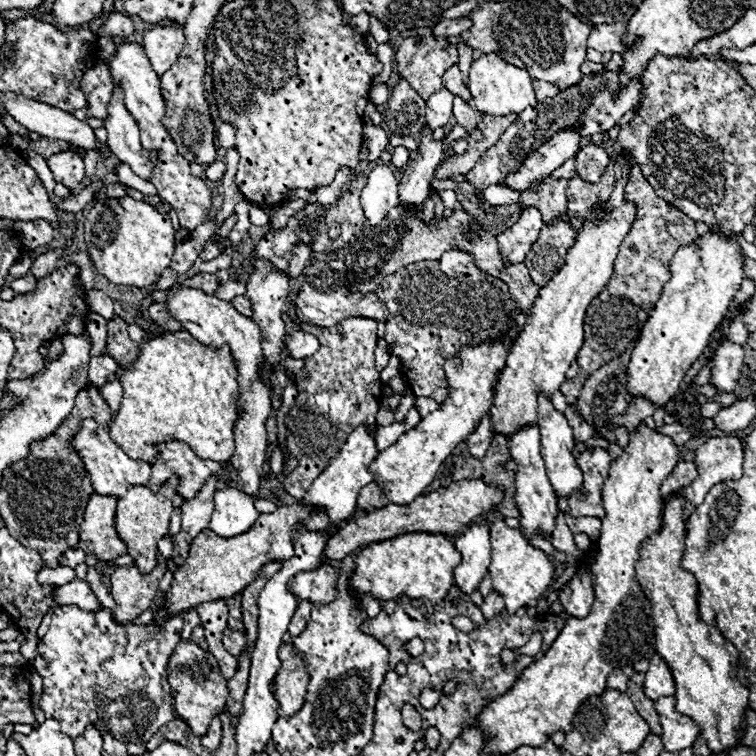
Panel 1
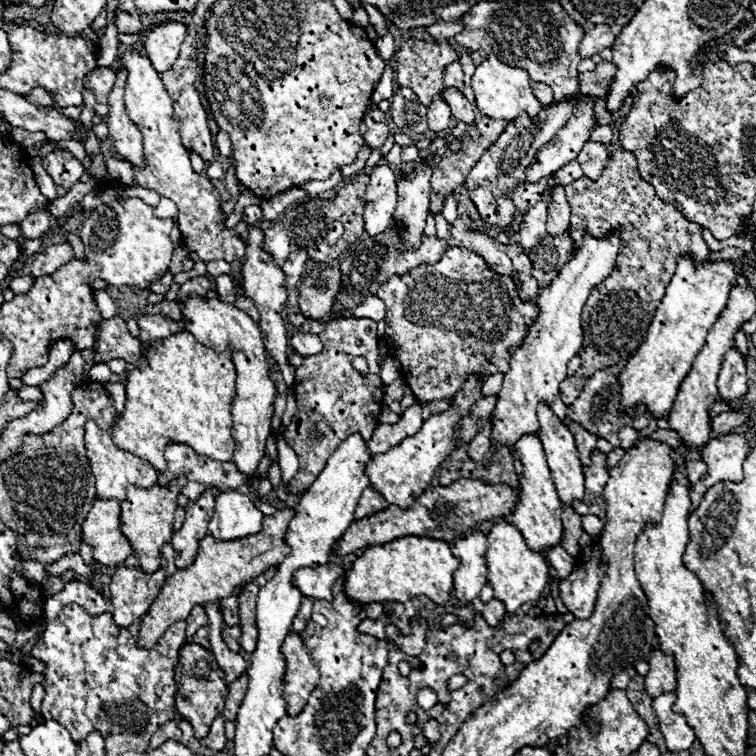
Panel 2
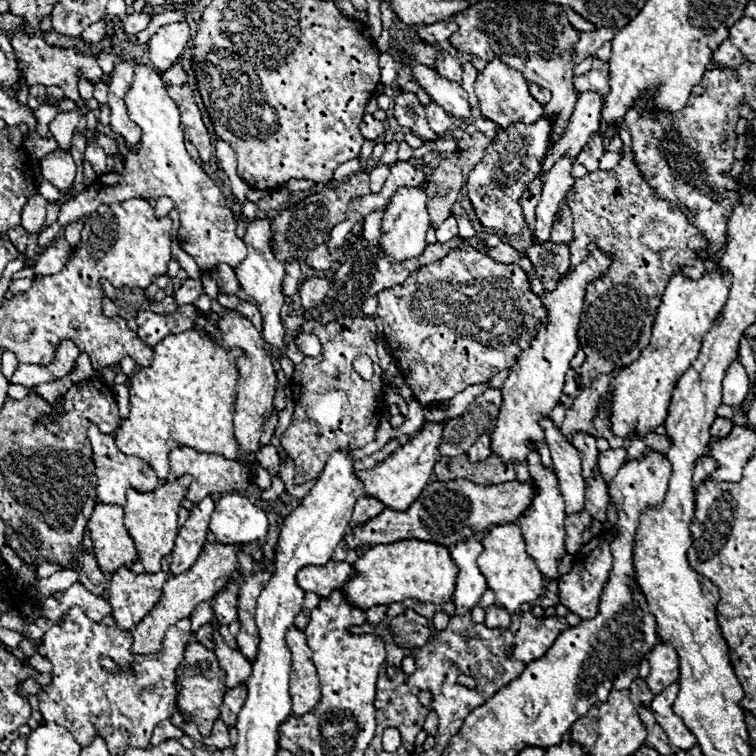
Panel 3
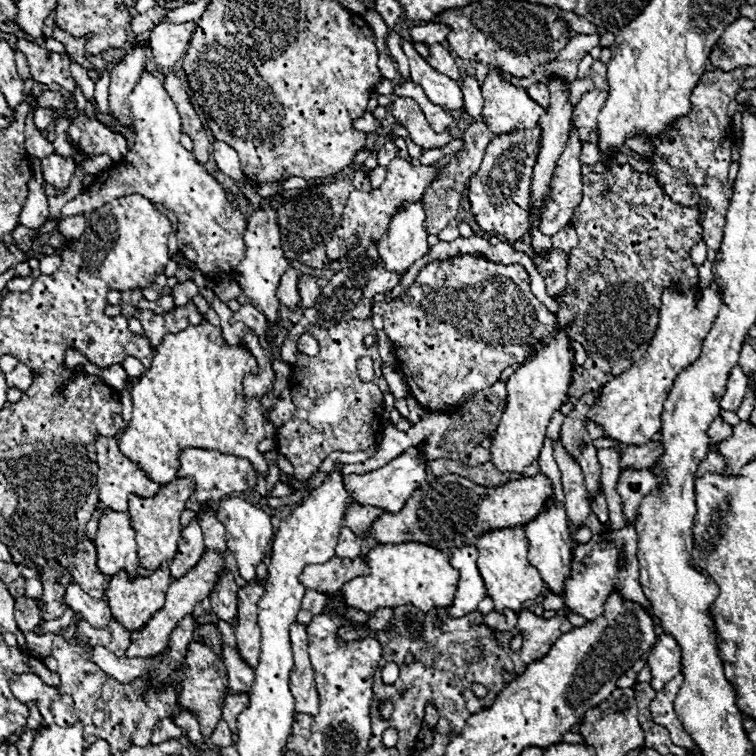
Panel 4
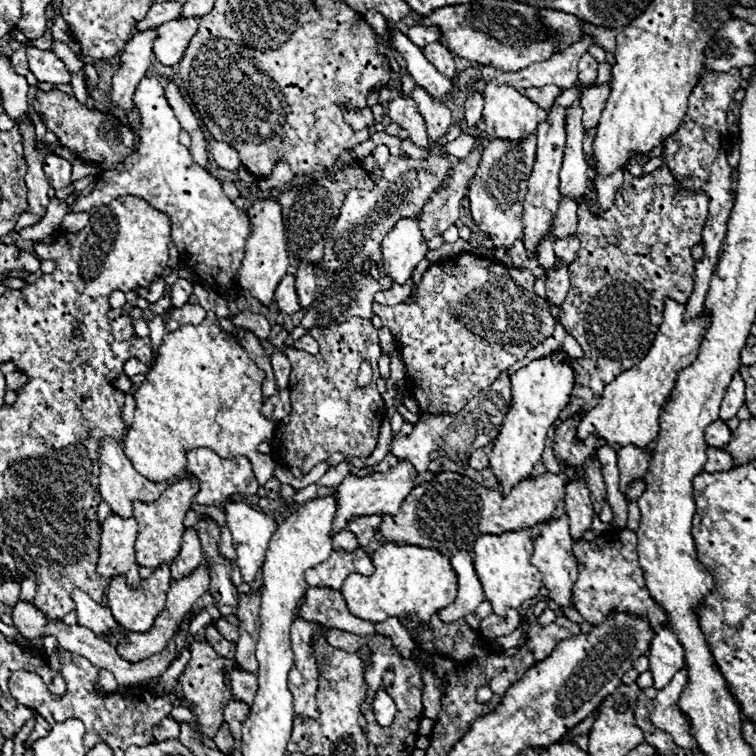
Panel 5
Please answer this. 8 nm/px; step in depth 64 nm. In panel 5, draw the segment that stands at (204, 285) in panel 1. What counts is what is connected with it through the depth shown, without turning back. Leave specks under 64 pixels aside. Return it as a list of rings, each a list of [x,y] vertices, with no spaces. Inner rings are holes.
[[[178,280],[178,282],[174,282],[172,286],[170,286],[170,302],[172,302],[172,306],[174,308],[180,308],[180,306],[184,306],[186,302],[188,302],[188,296],[192,294],[192,284],[188,282],[188,280]]]

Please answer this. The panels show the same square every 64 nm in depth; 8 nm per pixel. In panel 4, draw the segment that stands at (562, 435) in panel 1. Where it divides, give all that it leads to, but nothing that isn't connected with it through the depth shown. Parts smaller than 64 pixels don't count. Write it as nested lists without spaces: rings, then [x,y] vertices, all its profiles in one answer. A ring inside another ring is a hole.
[[[560,440],[554,442],[554,458],[556,464],[562,472],[562,488],[564,488],[564,504],[566,504],[566,514],[570,524],[578,530],[584,526],[584,520],[588,518],[590,510],[590,498],[588,498],[588,490],[584,484],[584,476],[582,470],[578,466],[578,462],[574,462],[566,450],[562,448]]]

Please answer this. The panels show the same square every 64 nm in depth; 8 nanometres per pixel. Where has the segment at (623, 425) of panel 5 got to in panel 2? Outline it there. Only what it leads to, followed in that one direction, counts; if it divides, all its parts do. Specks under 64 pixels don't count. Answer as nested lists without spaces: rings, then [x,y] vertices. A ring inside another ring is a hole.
[[[682,256],[678,260],[676,272],[666,286],[666,294],[656,308],[656,314],[652,316],[644,344],[628,360],[622,374],[618,374],[622,382],[620,414],[630,414],[640,404],[646,406],[650,418],[660,420],[668,414],[682,378],[688,374],[696,354],[702,350],[708,330],[726,308],[728,294],[734,284],[736,272],[728,260],[722,260],[718,264],[706,262],[698,266],[694,266],[694,260],[688,256]]]

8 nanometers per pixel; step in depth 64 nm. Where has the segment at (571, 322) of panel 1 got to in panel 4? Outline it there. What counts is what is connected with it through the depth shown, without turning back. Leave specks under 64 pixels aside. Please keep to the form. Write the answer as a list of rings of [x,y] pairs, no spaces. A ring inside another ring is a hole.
[[[560,330],[556,340],[540,348],[530,362],[524,362],[508,378],[506,410],[492,436],[492,452],[490,452],[492,454],[490,462],[494,462],[498,472],[510,472],[520,476],[526,466],[538,460],[546,438],[546,426],[552,414],[558,412],[562,404],[566,404],[568,400],[568,388],[572,382],[572,362],[574,362],[574,352],[570,350],[570,338],[564,330]]]

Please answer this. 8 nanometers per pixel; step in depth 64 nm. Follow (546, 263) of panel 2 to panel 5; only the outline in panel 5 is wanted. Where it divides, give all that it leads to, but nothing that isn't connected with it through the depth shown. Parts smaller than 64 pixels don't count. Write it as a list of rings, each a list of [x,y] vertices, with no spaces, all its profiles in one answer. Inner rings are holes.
[[[556,262],[556,270],[546,270],[546,298],[554,306],[562,306],[568,290],[570,290],[570,274],[568,268],[564,268],[560,262]]]

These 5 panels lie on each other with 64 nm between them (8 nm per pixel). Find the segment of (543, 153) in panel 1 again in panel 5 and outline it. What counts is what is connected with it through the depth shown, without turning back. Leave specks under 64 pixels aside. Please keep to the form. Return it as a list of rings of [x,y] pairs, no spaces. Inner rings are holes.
[[[604,82],[600,86],[588,86],[582,92],[582,108],[584,108],[582,124],[584,124],[586,130],[590,130],[598,124],[608,94],[610,94],[610,84],[608,82]]]

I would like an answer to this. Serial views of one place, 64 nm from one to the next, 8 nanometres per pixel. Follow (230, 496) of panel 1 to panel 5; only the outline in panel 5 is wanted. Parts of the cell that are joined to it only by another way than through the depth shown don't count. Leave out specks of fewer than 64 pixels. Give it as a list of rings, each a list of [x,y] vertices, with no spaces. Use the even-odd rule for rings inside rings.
[[[232,502],[224,508],[224,512],[228,528],[234,538],[234,548],[236,548],[234,562],[238,564],[244,582],[252,584],[264,562],[268,540],[276,532],[278,524],[270,516],[250,508],[248,504]]]

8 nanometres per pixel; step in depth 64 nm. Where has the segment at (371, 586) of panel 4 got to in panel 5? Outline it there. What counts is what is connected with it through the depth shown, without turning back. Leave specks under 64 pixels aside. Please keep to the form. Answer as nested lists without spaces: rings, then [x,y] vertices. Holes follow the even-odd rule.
[[[384,544],[372,554],[372,562],[372,576],[350,574],[340,588],[350,614],[362,620],[384,622],[386,618],[396,616],[406,628],[412,630],[420,628],[424,622],[430,622],[430,616],[436,614],[438,608],[452,604],[456,598],[456,572],[452,570],[448,558],[436,550]]]

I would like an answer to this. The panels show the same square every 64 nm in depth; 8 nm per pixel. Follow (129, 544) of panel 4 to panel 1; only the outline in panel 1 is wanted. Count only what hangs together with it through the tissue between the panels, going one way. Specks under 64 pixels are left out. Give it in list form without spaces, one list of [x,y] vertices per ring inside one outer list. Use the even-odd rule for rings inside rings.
[[[92,494],[84,512],[84,522],[80,524],[80,542],[102,562],[112,562],[128,552],[126,544],[116,532],[114,518],[116,518],[116,500],[100,496],[100,494]]]

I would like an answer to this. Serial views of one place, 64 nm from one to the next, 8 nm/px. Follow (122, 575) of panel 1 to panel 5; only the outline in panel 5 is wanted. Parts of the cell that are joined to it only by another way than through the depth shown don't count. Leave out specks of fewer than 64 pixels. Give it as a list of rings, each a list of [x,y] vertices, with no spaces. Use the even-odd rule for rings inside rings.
[[[168,568],[168,574],[154,572],[150,578],[142,580],[142,584],[136,590],[130,590],[126,586],[126,578],[124,576],[116,576],[116,578],[112,578],[112,582],[110,582],[108,590],[106,590],[108,608],[110,608],[110,612],[114,614],[116,622],[122,628],[126,628],[130,632],[146,632],[146,630],[150,630],[154,626],[156,616],[164,610],[164,602],[166,602],[166,592],[164,590],[166,590],[166,586],[170,588],[170,582],[172,582],[170,568]]]

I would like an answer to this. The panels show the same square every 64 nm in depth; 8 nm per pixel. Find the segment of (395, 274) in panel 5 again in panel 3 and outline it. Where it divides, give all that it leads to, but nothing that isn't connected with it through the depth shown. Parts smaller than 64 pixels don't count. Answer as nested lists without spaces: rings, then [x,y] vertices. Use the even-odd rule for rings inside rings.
[[[424,186],[420,188],[400,188],[398,194],[392,198],[392,204],[388,206],[382,222],[382,234],[380,244],[384,254],[390,258],[390,262],[406,262],[410,258],[418,258],[422,250],[426,248],[426,232],[428,232],[430,220],[426,214],[426,192]]]

